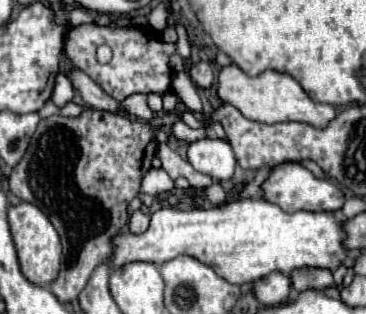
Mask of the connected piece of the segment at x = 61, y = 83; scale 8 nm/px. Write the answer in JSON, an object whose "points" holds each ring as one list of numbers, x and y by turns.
{"points":[[58,74,56,82,54,82,54,90,52,90,50,100,52,100,56,106,64,106,64,104,68,104,68,102,72,100,72,96,74,96,74,86,72,86,72,82,70,82,64,74]]}

